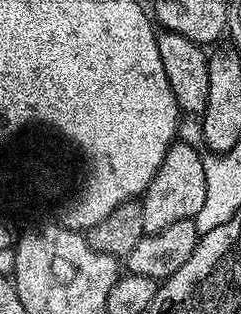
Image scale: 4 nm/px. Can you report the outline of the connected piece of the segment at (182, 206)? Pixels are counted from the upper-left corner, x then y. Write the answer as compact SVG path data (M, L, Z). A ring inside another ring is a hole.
M172 142L159 171L153 176L147 191L141 196L143 208L143 233L156 234L169 224L193 220L205 204L205 168L203 158L187 142Z

